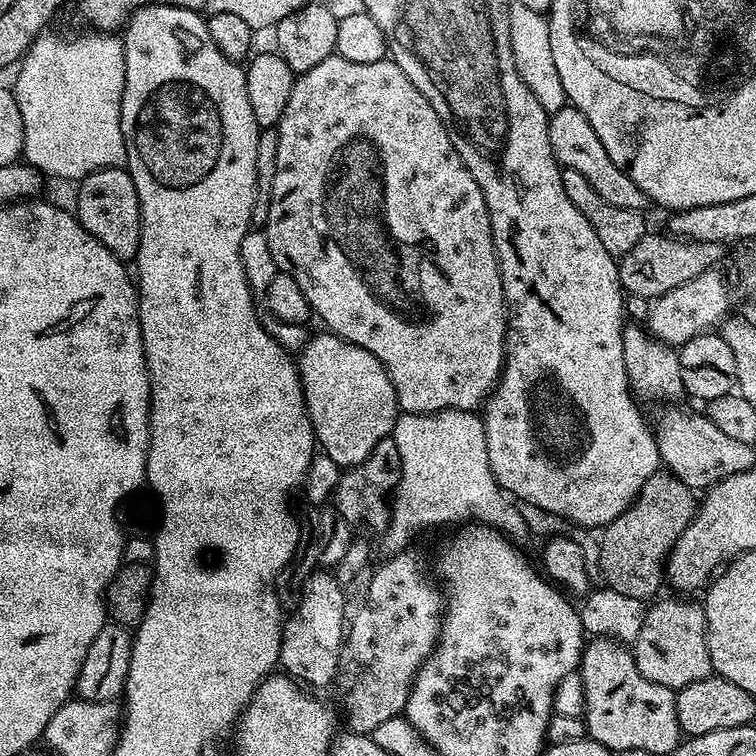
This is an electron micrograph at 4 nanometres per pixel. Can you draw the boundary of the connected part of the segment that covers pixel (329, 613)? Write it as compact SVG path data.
M317 570L304 583L302 602L283 621L280 633L279 667L287 675L309 689L324 688L333 683L338 670L340 648L344 644L346 616L344 620L345 585L339 584L328 570Z

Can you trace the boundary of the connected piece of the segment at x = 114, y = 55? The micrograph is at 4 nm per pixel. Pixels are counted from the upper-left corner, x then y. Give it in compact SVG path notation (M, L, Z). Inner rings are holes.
M52 30L45 31L28 48L24 59L18 65L20 73L16 76L14 91L18 110L22 114L22 130L24 131L23 159L37 168L45 177L57 176L60 180L73 180L79 182L92 172L103 168L119 168L126 161L126 142L122 138L122 126L120 125L120 103L122 102L122 90L124 89L124 41L119 35L105 34L99 30L89 31L89 36L55 36Z

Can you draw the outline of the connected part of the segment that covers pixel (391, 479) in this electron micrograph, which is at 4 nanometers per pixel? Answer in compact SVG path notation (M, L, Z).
M391 438L378 442L366 462L358 462L358 466L341 471L338 486L330 497L338 514L342 514L342 518L346 518L350 525L365 524L375 534L382 533L388 527L390 493L400 481L401 466L402 460L398 458L396 443Z

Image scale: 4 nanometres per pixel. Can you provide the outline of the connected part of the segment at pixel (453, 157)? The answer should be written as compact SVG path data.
M333 54L322 58L322 62L318 62L318 66L313 66L310 70L297 75L294 90L290 90L290 102L286 102L286 110L282 114L276 133L278 134L278 158L274 170L274 190L270 194L270 214L268 215L266 231L270 242L270 254L274 254L277 269L290 274L290 278L294 278L294 282L298 282L298 286L302 286L302 294L306 294L306 302L310 302L312 311L317 317L321 316L324 319L323 327L327 331L332 332L335 336L341 336L343 340L354 346L362 346L362 350L370 350L370 354L374 354L374 358L378 358L378 362L382 362L386 374L392 379L392 385L396 391L396 403L401 413L447 412L450 408L471 412L479 409L487 400L488 393L495 388L496 382L504 370L504 339L508 333L508 306L504 302L504 287L500 277L500 264L496 260L496 247L492 241L492 227L490 226L486 198L482 198L482 190L478 186L478 182L474 182L474 174L470 174L470 170L466 170L458 150L454 150L454 142L450 142L450 134L446 130L442 118L438 118L434 106L430 106L430 102L426 102L422 90L418 90L418 86L414 86L414 82L410 82L410 78L406 78L406 74L402 74L402 70L392 59L385 58L378 62L346 62L346 58Z

